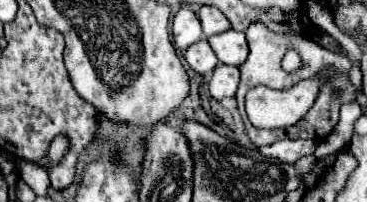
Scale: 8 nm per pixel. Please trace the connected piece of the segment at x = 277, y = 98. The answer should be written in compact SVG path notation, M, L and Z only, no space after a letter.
M321 70L317 76L309 80L301 80L291 90L271 90L267 86L255 86L247 92L247 116L255 128L288 127L300 121L312 107L321 90L321 86L335 78L335 70Z

